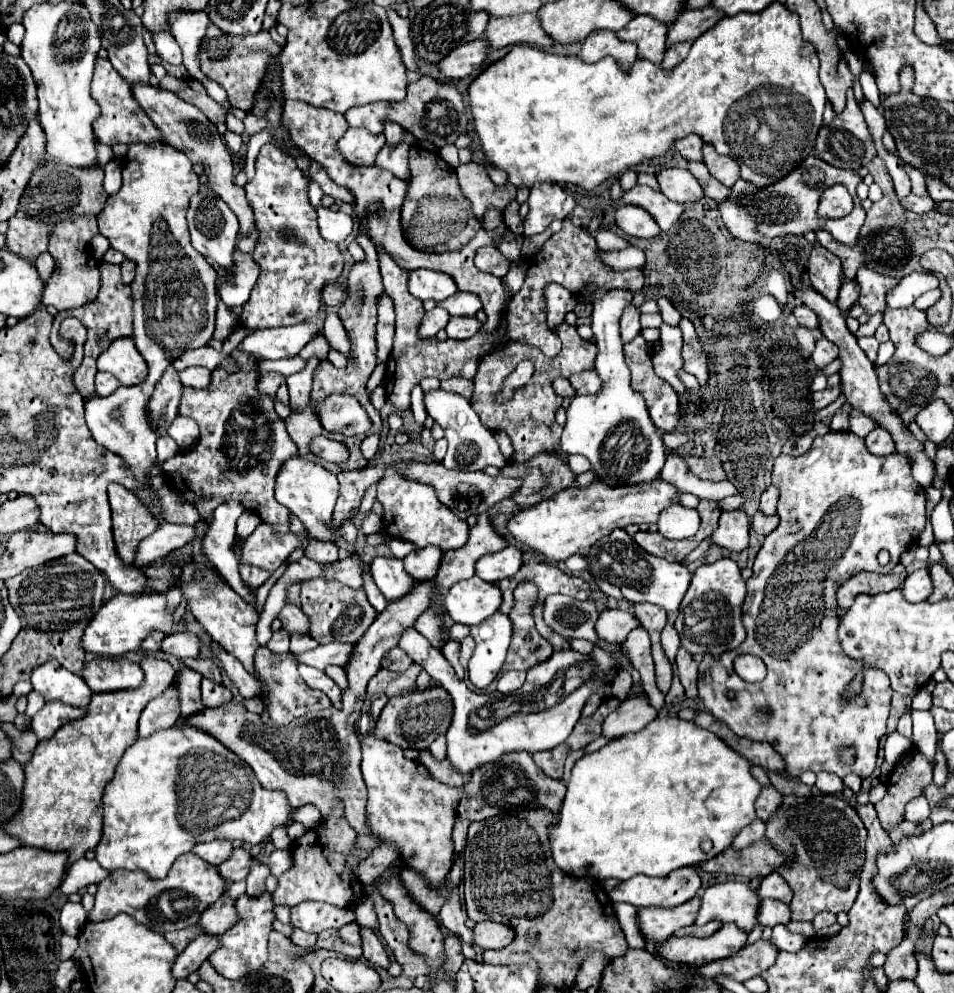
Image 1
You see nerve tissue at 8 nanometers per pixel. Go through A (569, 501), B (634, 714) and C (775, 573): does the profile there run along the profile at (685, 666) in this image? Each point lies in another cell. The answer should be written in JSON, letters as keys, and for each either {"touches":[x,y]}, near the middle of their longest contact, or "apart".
{"A":"apart","B":"apart","C":{"touches":[697,681]}}

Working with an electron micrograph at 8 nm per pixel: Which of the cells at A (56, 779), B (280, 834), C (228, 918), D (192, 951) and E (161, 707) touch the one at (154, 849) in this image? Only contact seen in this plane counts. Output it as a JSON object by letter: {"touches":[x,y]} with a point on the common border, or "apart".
{"A":{"touches":[105,787]},"B":{"touches":[276,827]},"C":"apart","D":"apart","E":{"touches":[158,730]}}

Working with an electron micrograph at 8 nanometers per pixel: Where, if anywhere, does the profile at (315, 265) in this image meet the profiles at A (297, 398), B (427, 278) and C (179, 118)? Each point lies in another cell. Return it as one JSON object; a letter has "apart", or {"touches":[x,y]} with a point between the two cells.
{"A":"apart","B":"apart","C":{"touches":[250,205]}}

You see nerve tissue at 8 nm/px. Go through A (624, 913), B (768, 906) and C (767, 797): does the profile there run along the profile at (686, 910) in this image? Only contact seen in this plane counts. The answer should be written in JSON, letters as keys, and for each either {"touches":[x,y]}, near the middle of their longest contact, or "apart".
{"A":{"touches":[638,923]},"B":"apart","C":"apart"}

